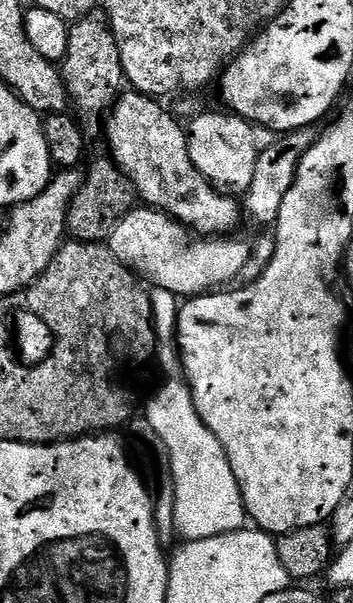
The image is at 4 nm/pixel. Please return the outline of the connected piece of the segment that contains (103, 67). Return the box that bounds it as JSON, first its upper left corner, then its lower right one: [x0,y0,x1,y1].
[62,16,126,131]

